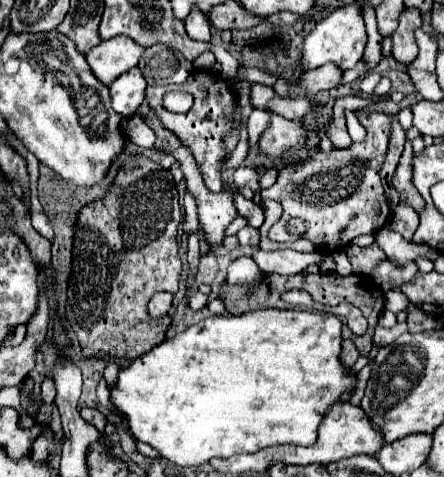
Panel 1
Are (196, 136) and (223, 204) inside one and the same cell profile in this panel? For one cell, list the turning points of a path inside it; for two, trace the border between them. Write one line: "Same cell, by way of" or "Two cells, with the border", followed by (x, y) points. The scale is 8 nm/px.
Two cells, with the border (181, 145), (187, 147), (188, 151), (192, 154), (192, 159), (195, 159), (205, 186), (214, 193), (222, 193), (224, 191)

